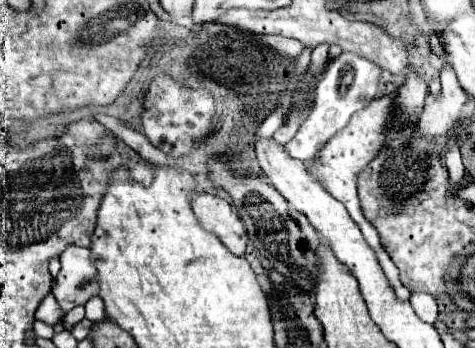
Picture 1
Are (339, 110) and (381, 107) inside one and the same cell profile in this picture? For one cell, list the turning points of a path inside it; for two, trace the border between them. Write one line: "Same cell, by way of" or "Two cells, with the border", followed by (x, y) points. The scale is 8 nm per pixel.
Two cells, with the border (305, 163), (311, 160), (313, 155), (316, 155), (316, 152), (336, 132), (347, 126), (350, 118), (358, 110), (365, 108), (375, 97), (379, 96)

